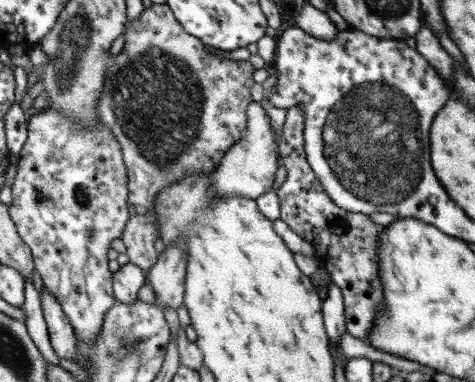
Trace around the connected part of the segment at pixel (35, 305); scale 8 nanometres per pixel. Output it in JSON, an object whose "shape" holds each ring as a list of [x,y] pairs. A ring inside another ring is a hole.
{"shape":[[[26,278],[26,292],[24,292],[24,296],[26,296],[24,306],[19,306],[19,308],[25,314],[25,321],[23,322],[26,324],[28,332],[30,332],[30,338],[34,340],[34,344],[40,350],[40,355],[42,355],[48,365],[59,365],[57,355],[54,354],[50,342],[49,330],[43,315],[40,296],[34,289],[30,278]]]}

